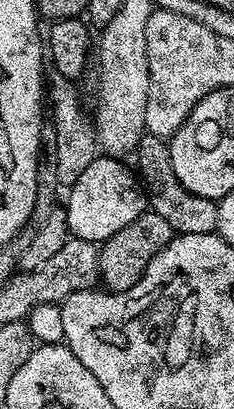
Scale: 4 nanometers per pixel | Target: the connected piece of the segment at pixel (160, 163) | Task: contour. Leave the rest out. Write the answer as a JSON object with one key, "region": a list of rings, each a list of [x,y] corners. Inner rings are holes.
{"region":[[[147,132],[140,137],[134,151],[134,170],[142,183],[151,213],[162,216],[176,234],[211,234],[218,220],[218,205],[211,198],[194,196],[174,176],[174,164],[170,164],[168,142]]]}

